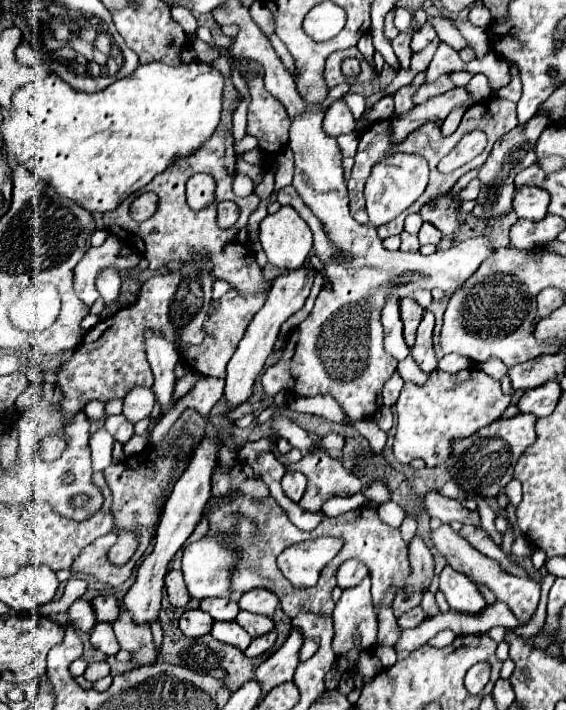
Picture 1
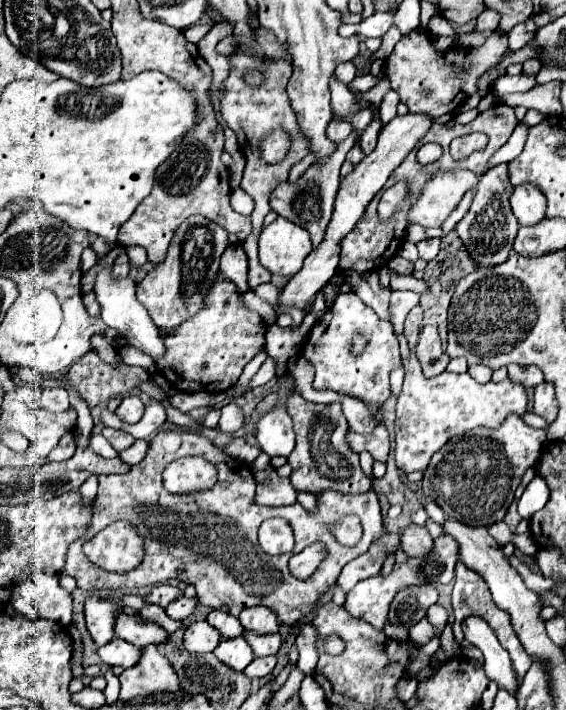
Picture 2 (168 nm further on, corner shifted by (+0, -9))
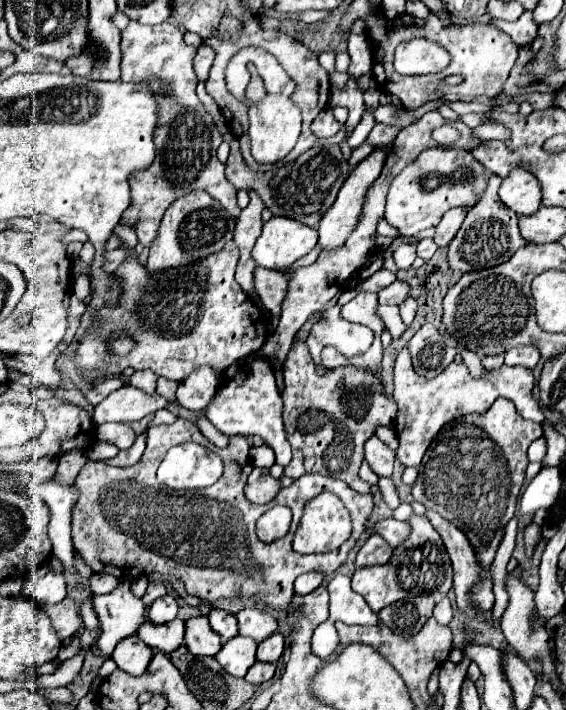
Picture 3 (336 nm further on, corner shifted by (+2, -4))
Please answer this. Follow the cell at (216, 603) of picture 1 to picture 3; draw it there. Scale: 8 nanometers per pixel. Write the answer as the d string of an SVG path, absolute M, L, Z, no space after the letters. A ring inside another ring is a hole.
M213 608L207 618L209 618L211 628L221 636L223 642L227 642L229 638L233 638L237 634L237 618L233 614L229 614L227 610Z

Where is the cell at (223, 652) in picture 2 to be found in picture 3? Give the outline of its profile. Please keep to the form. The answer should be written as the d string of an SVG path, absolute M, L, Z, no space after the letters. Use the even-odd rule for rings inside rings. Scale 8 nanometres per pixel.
M233 636L223 644L223 648L217 652L217 662L233 676L243 678L249 666L255 662L255 650L257 642L243 636Z

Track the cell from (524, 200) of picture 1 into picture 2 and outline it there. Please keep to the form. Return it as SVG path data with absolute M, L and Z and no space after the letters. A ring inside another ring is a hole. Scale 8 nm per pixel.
M535 183L517 185L509 201L519 225L537 225L545 217L547 199Z

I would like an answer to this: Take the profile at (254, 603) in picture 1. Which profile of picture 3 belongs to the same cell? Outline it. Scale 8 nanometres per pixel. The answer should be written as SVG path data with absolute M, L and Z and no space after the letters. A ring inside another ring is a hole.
M245 608L237 614L237 620L239 620L239 634L249 636L257 642L265 640L277 630L277 620L267 610Z

